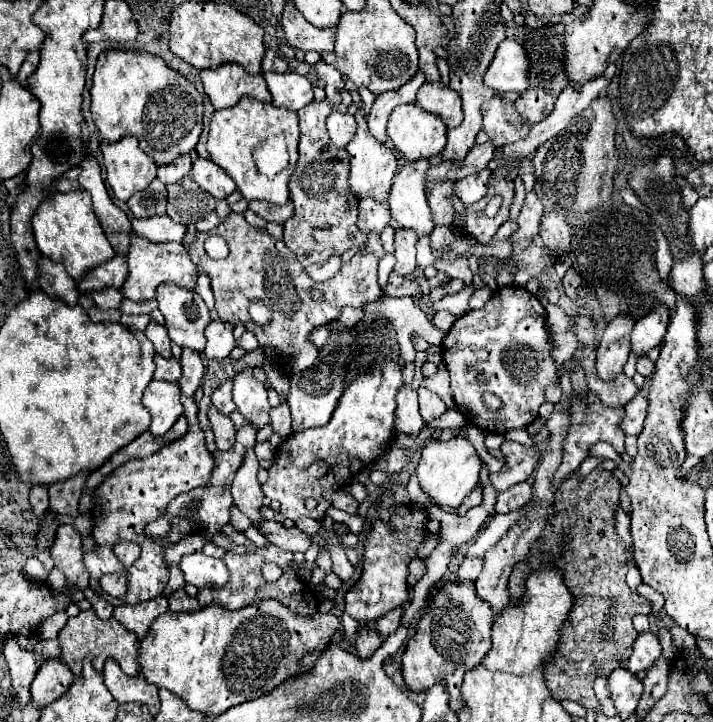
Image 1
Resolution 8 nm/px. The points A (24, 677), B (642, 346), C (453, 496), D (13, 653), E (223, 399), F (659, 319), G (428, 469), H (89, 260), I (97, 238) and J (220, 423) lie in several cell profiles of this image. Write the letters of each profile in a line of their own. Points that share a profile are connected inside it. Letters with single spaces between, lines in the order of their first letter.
A D
B F
C G
E
H I
J

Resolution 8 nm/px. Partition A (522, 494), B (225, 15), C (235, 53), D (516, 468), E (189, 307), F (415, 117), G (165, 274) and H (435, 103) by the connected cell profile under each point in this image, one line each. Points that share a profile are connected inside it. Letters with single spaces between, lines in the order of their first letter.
A
B C
D
E
F
G
H

